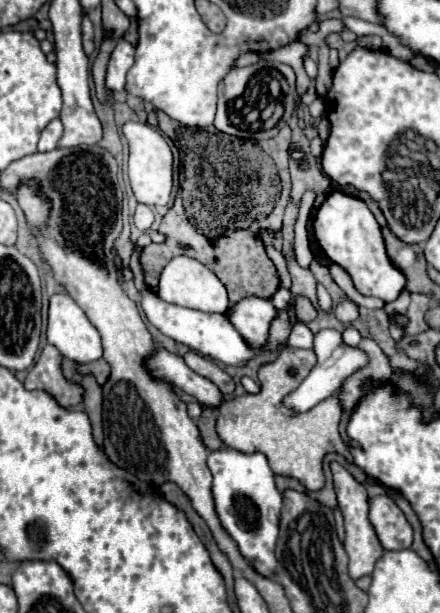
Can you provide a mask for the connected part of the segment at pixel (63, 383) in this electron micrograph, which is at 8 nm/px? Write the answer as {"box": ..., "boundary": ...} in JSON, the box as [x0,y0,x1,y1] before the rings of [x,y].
{"box":[24,344,84,408],"boundary":[[[46,344],[42,348],[40,360],[32,366],[24,384],[28,390],[38,388],[50,392],[64,408],[76,408],[82,404],[84,390],[80,384],[72,384],[64,378],[60,364],[62,364],[60,352],[52,344]]]}

